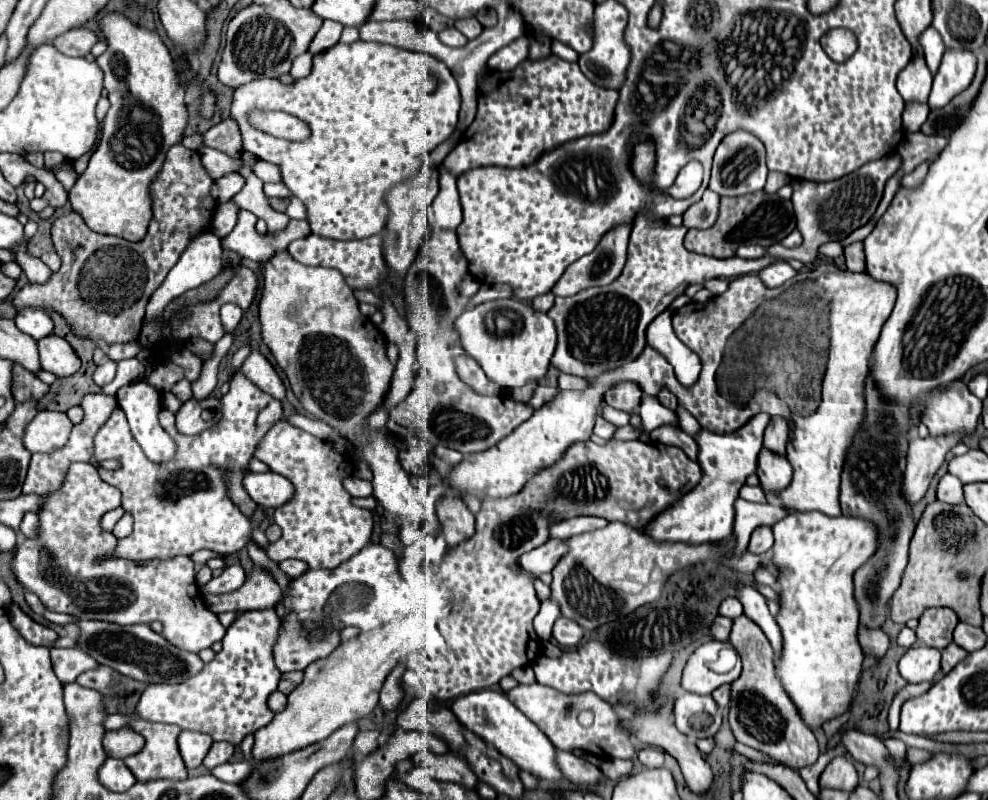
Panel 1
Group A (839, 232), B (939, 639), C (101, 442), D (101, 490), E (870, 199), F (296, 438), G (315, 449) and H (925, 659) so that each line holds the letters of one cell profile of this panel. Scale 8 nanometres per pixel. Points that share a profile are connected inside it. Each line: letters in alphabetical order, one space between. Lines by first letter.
A E
B
C
D
F G
H

